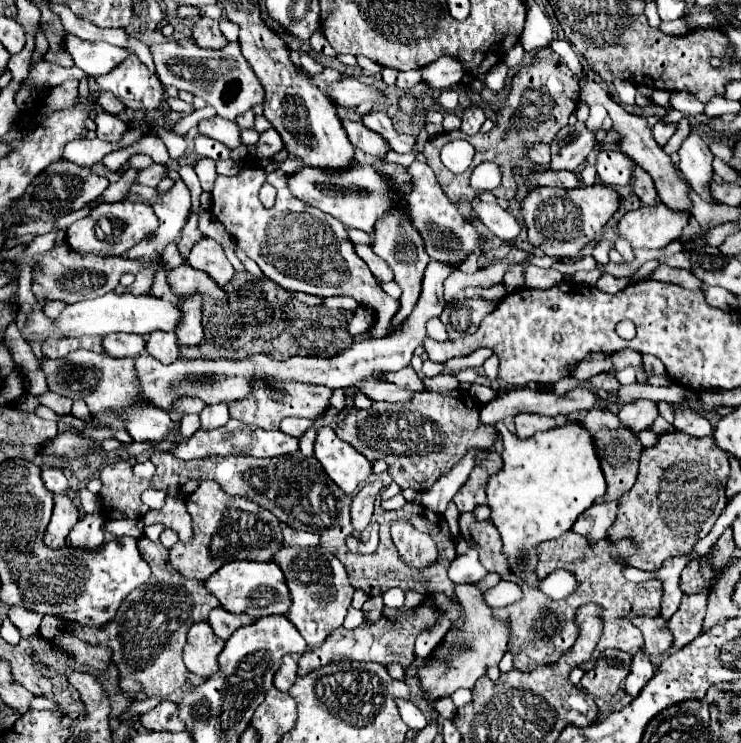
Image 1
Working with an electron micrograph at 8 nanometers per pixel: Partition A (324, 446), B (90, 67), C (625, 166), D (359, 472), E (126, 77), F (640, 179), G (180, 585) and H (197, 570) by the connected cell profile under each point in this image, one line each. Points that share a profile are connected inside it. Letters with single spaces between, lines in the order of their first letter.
A D
B
C
E
F
G
H

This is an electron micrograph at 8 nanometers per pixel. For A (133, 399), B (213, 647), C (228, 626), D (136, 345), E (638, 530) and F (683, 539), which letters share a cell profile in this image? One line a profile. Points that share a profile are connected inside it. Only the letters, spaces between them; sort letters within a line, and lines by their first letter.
A
B
C
D
E F

